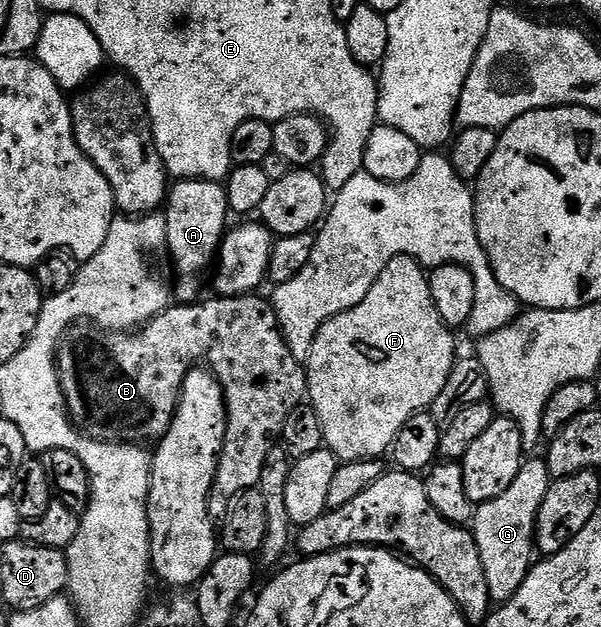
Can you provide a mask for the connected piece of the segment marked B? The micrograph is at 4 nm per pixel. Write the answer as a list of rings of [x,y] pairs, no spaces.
[[[261,294],[218,295],[217,300],[205,298],[196,304],[170,306],[140,330],[110,330],[92,322],[78,322],[65,333],[59,345],[59,371],[65,402],[74,417],[85,416],[85,432],[98,440],[110,442],[156,442],[167,434],[171,419],[169,372],[176,370],[177,360],[169,356],[169,340],[176,338],[177,324],[193,324],[189,328],[189,336],[199,347],[209,348],[207,364],[223,386],[227,406],[225,445],[209,495],[209,517],[214,522],[224,522],[234,500],[248,488],[260,485],[267,454],[271,454],[281,440],[287,414],[291,414],[291,410],[302,404],[307,396],[306,365],[291,354],[272,303],[257,295]]]

